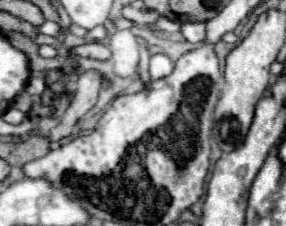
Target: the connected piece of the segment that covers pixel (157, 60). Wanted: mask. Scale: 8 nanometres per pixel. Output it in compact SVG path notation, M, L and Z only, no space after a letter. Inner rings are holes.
M163 53L153 55L153 57L151 57L151 67L149 67L149 71L151 71L151 79L167 77L167 75L173 71L173 61L171 61L167 55L163 55Z

